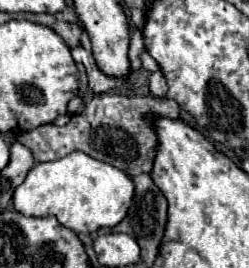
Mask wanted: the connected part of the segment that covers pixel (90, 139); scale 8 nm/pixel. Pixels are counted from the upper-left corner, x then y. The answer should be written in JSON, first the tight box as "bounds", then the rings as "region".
{"bounds":[18,93,178,177],"region":[[[104,93],[96,95],[82,113],[74,115],[66,125],[42,125],[38,129],[32,129],[28,133],[22,133],[18,141],[26,145],[36,161],[54,161],[60,159],[72,151],[82,151],[98,161],[104,161],[120,171],[124,171],[128,177],[150,173],[152,161],[156,155],[156,131],[146,119],[146,115],[160,115],[178,119],[178,103],[170,99],[148,99],[140,95],[116,95],[116,93]]]}

